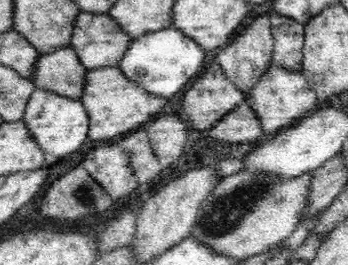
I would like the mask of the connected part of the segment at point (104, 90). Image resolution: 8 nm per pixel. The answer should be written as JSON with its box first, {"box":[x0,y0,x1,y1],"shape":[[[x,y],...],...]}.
{"box":[79,66,169,140],"shape":[[[118,66],[87,71],[83,96],[79,100],[90,118],[89,140],[109,140],[136,131],[144,127],[143,122],[149,122],[160,115],[159,112],[169,101],[149,95],[147,90],[129,80]]]}

